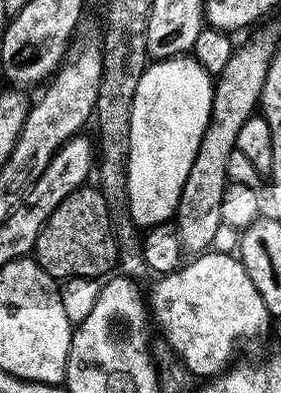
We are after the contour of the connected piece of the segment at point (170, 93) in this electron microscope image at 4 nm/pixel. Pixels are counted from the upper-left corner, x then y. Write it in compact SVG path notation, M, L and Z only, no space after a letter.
M190 54L147 63L140 74L132 98L128 154L128 206L139 229L165 224L177 213L180 190L210 121L214 85Z

